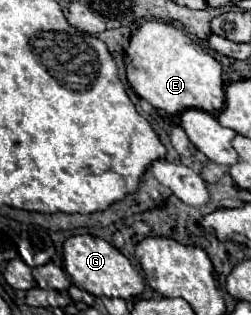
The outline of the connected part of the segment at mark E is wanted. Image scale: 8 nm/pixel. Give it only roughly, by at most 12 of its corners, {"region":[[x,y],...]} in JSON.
{"region":[[140,25],[126,79],[170,115],[224,107],[222,65],[174,25]]}

